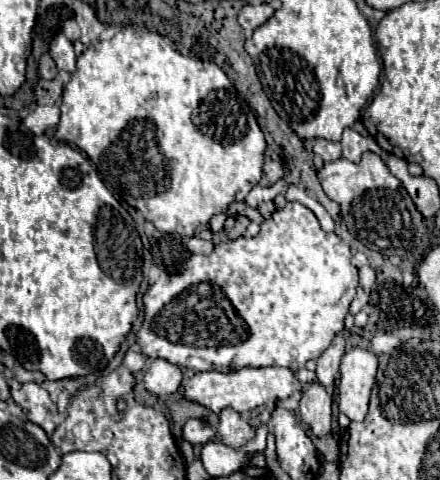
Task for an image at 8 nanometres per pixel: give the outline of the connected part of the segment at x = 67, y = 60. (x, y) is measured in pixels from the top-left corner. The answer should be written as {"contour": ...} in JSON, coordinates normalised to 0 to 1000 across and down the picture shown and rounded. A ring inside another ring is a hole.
{"contour":[[[134,67],[120,88],[116,88],[116,117],[130,133],[134,146],[152,146],[166,150],[170,146],[170,108],[166,108],[166,92],[161,83],[152,83],[152,75],[143,67]]]}

